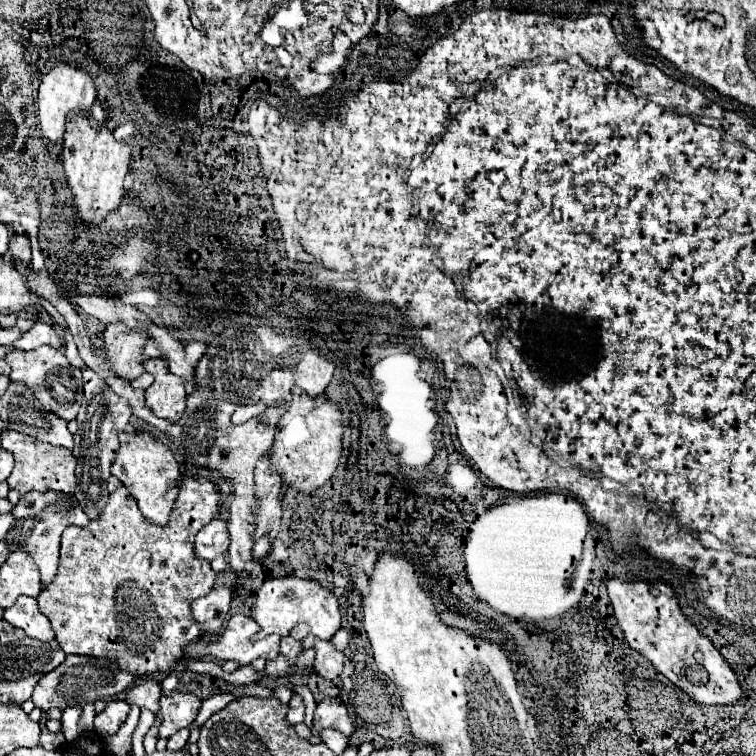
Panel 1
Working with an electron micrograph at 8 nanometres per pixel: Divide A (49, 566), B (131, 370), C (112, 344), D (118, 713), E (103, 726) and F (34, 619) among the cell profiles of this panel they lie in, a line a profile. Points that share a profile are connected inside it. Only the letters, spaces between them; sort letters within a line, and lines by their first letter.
A
B C
D E
F

